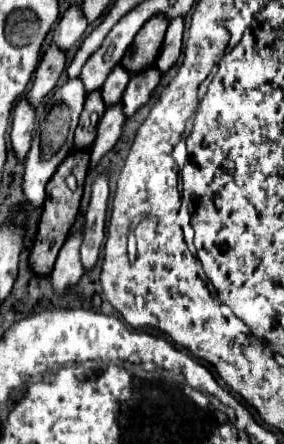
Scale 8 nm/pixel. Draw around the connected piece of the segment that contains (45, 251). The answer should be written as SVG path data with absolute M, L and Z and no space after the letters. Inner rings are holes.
M87 150L85 152L71 152L47 184L47 200L43 206L43 216L39 220L39 232L37 232L37 238L35 238L33 248L29 252L29 268L33 270L35 276L49 276L53 270L55 258L57 258L61 246L65 244L67 234L77 218L87 170L89 170L89 152Z

